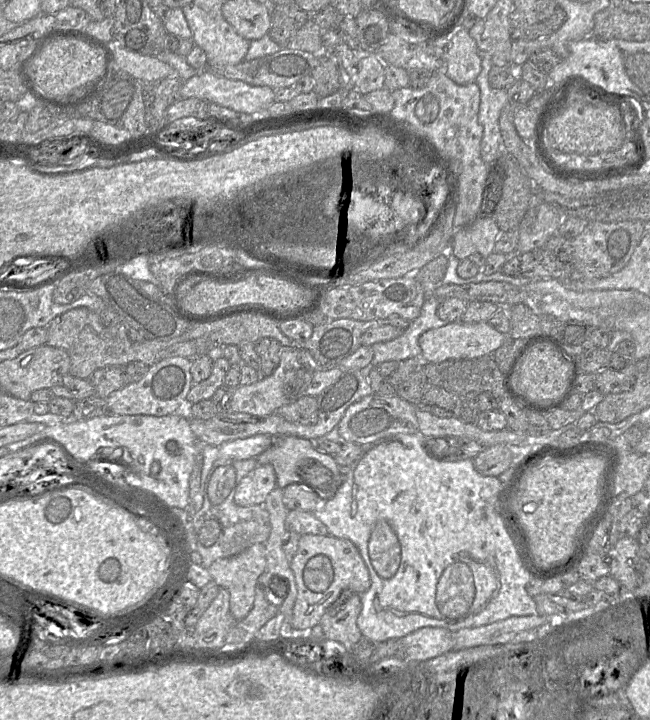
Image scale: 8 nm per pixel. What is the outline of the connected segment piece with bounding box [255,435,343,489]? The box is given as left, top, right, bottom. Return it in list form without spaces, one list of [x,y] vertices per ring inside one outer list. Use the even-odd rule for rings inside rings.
[[[272,436],[275,437],[273,444],[255,459],[258,464],[271,464],[275,470],[276,474],[276,484],[277,487],[284,489],[286,486],[292,483],[302,484],[303,478],[301,478],[297,473],[297,463],[302,458],[313,458],[321,462],[325,467],[331,470],[334,476],[341,477],[343,475],[343,470],[336,463],[334,455],[329,455],[323,452],[320,452],[314,441],[300,438],[297,436]]]

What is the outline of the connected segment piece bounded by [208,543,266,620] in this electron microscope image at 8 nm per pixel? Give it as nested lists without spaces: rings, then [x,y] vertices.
[[[257,543],[245,549],[241,553],[214,561],[208,568],[212,580],[229,592],[229,609],[237,620],[244,619],[253,607],[255,588],[258,577],[266,570],[265,544]]]

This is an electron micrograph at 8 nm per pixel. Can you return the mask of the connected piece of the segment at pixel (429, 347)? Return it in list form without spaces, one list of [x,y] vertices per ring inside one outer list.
[[[462,320],[426,331],[419,339],[422,361],[441,363],[453,359],[476,359],[491,356],[505,342],[506,335],[494,329],[489,322],[465,323]]]

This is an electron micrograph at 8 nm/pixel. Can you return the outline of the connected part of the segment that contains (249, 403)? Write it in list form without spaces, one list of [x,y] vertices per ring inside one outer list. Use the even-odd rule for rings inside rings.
[[[282,346],[279,364],[273,373],[256,383],[239,385],[229,401],[229,411],[247,413],[254,416],[269,416],[278,408],[303,396],[317,397],[325,388],[337,381],[341,375],[342,371],[339,367],[308,371],[299,361],[298,349]]]

